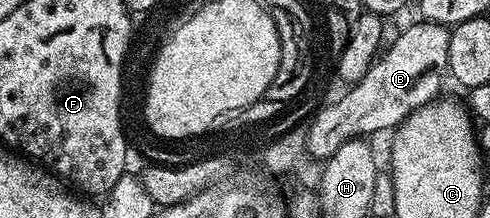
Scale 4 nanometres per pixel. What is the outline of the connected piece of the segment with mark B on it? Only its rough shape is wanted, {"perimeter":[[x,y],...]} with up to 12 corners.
{"perimeter":[[450,28],[401,29],[305,129],[315,161],[439,99]]}

